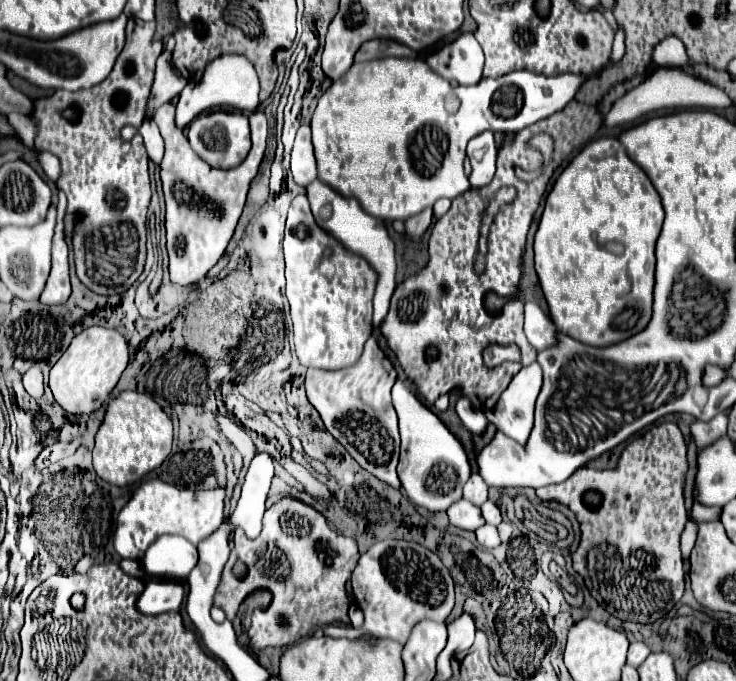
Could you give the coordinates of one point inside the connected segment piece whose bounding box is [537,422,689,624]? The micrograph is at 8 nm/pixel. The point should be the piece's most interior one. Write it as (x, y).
(629, 557)

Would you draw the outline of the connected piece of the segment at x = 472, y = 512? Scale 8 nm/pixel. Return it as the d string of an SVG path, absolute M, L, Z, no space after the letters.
M457 500L455 504L451 504L447 514L449 514L449 522L461 530L477 530L479 526L485 524L481 516L481 508L477 508L467 500Z

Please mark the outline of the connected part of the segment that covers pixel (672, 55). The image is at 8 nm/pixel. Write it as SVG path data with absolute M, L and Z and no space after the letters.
M675 36L659 42L659 46L653 50L653 62L657 66L691 66L691 58L687 56L681 40Z

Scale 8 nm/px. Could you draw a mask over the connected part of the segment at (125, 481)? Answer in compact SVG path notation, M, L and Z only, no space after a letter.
M121 392L109 402L103 424L95 436L93 468L109 484L129 486L139 482L145 474L159 468L171 454L173 424L161 406L147 394Z

